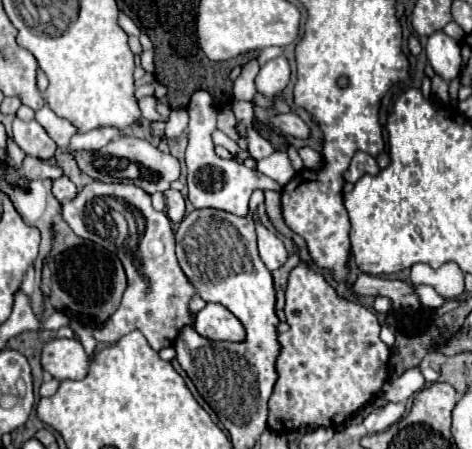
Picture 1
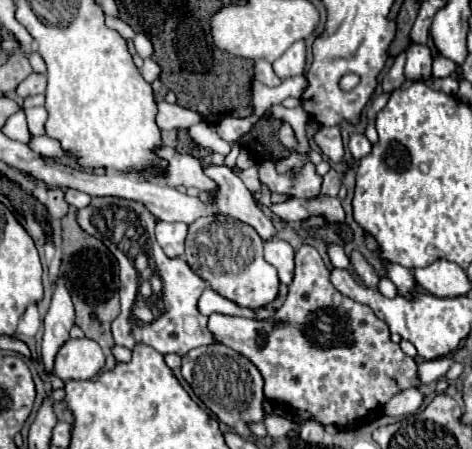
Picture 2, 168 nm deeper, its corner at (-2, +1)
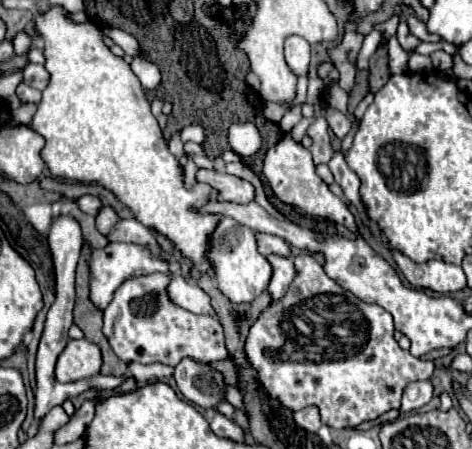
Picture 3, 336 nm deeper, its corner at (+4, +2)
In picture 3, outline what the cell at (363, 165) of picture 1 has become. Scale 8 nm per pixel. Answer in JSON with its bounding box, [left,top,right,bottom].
[325,109,351,139]

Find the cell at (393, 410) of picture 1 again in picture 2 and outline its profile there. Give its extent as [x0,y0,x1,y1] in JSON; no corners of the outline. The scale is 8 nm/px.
[383,388,423,416]

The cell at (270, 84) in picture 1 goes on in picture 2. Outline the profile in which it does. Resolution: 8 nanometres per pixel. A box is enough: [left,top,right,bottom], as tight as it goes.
[273,40,305,80]

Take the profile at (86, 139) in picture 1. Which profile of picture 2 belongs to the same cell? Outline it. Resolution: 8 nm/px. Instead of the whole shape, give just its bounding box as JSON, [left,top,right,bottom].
[29,136,71,158]

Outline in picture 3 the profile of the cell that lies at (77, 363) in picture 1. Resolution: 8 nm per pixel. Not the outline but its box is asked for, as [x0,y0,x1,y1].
[57,339,101,383]

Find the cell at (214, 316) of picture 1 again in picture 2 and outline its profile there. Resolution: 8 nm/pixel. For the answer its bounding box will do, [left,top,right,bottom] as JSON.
[207,246,417,426]

